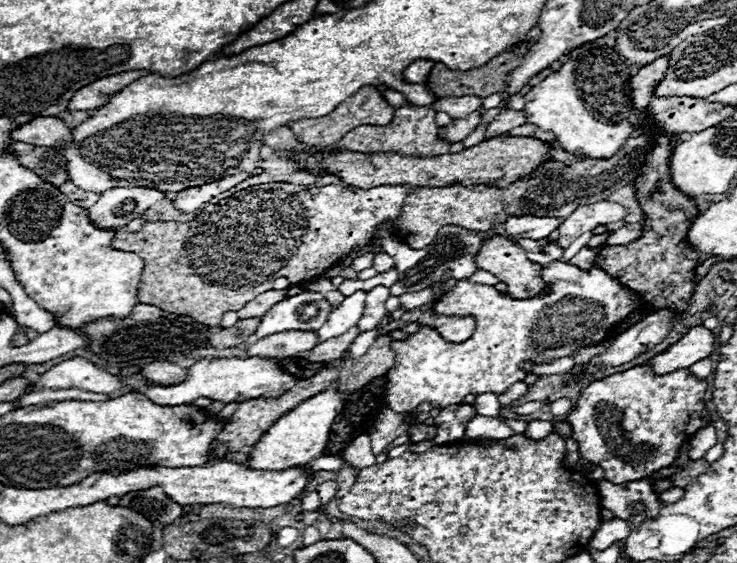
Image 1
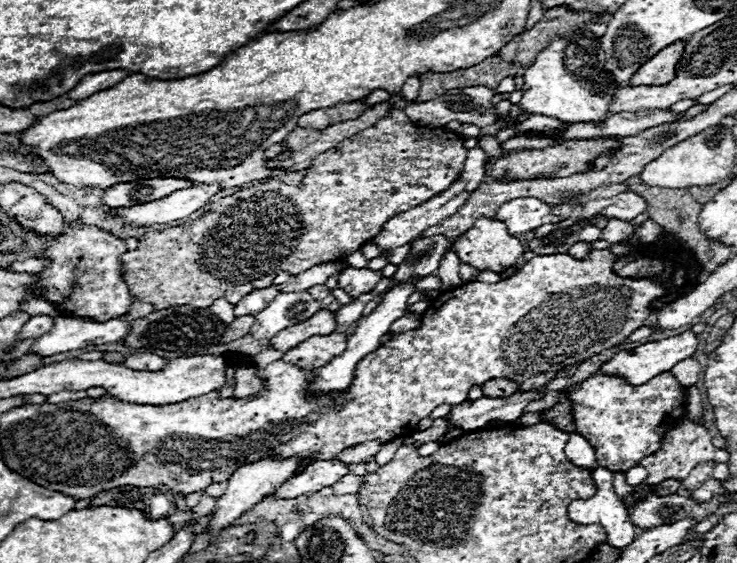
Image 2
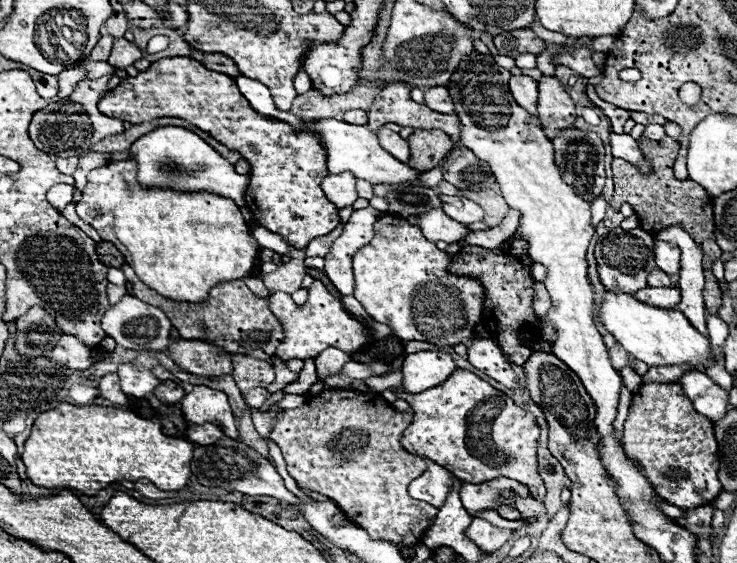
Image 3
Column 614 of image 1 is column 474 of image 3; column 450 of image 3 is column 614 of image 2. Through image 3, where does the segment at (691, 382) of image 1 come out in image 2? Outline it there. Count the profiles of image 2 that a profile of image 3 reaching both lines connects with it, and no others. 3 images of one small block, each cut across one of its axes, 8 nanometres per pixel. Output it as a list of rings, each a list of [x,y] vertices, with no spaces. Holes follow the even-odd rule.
[[[672,372],[658,374],[642,386],[632,386],[622,376],[596,374],[564,392],[572,402],[576,432],[592,444],[598,466],[610,472],[628,472],[642,458],[658,452],[664,434],[686,414],[686,392]]]

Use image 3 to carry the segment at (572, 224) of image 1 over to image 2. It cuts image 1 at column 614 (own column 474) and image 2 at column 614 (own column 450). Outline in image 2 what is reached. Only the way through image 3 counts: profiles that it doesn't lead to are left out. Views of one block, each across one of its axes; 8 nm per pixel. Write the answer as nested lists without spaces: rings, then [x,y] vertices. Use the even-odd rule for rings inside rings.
[[[624,192],[612,198],[600,198],[600,200],[592,200],[588,204],[582,206],[580,212],[580,220],[592,220],[596,214],[602,214],[606,218],[618,218],[624,222],[630,222],[632,218],[636,218],[640,212],[644,212],[644,200],[642,196],[634,194],[634,192]]]

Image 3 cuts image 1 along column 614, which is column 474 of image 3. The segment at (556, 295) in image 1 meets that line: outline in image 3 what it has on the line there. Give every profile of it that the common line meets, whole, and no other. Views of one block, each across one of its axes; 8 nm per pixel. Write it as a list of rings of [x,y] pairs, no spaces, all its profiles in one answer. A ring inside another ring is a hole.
[[[386,214],[374,224],[374,228],[376,228],[376,236],[372,238],[372,242],[362,246],[352,258],[352,270],[356,280],[354,296],[366,308],[366,312],[376,322],[388,324],[394,336],[402,340],[432,342],[436,346],[454,346],[460,342],[466,344],[474,336],[472,330],[482,316],[482,304],[484,304],[482,286],[466,276],[448,274],[446,266],[450,264],[452,256],[446,254],[444,250],[438,250],[434,242],[428,242],[420,234],[420,230],[408,224],[404,218]]]

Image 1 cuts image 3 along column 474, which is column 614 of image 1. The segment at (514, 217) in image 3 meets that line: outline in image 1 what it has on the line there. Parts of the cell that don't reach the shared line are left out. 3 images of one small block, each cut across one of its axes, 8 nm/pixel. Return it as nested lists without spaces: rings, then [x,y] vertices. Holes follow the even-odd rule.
[[[626,224],[620,230],[610,232],[608,240],[602,246],[626,246],[626,244],[630,244],[630,242],[634,242],[634,240],[640,238],[642,228],[644,228],[642,224]]]

